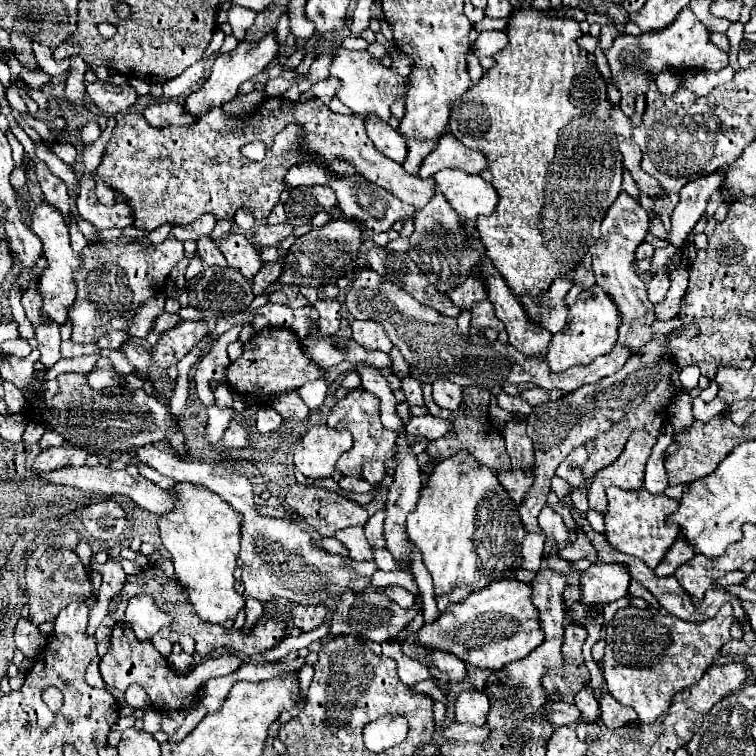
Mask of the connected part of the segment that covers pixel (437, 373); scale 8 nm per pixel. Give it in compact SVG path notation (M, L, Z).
M366 268L358 274L352 284L352 290L346 294L346 306L350 318L356 320L376 320L384 326L384 332L392 340L392 344L400 350L400 354L410 364L410 376L416 376L422 384L432 384L432 380L448 378L460 386L480 386L494 388L504 384L524 384L532 382L534 386L554 390L560 388L564 392L572 392L584 384L594 384L604 376L618 372L624 362L632 356L630 348L616 344L610 354L596 358L592 364L568 368L562 374L552 374L546 360L532 360L522 352L516 352L512 344L496 340L494 344L486 340L484 334L460 334L454 318L446 318L416 302L416 298L408 296L408 292L400 292L398 286L384 280L378 272Z

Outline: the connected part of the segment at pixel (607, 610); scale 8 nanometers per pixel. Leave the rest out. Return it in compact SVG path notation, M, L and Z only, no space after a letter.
M626 596L626 598L621 598L612 603L607 603L602 606L604 626L606 626L614 617L616 612L626 606L629 606L630 596Z

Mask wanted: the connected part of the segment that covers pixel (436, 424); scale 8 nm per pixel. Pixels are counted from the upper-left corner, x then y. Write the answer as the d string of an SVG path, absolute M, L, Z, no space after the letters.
M432 414L426 416L416 416L408 422L406 426L408 434L418 436L418 438L426 438L426 440L436 440L442 438L448 432L448 420L444 418L436 418Z

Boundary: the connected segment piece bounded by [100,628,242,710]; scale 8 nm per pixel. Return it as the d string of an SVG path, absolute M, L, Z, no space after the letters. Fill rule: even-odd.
M114 628L112 636L110 636L110 650L100 660L100 674L108 686L116 686L122 692L132 684L142 686L146 690L146 694L150 696L150 702L154 708L168 710L168 708L190 708L190 706L194 706L196 704L196 692L206 680L210 680L214 676L230 674L230 672L238 670L240 664L242 664L240 656L224 654L220 658L206 658L192 672L180 676L170 668L166 658L152 646L150 640L140 642L130 628Z

